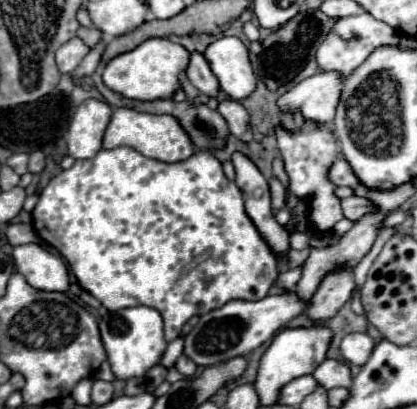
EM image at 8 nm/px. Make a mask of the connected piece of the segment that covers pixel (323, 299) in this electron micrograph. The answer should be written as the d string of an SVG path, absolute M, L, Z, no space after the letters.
M336 267L324 275L314 297L310 299L308 317L310 319L328 319L350 299L354 291L354 271L350 267Z

